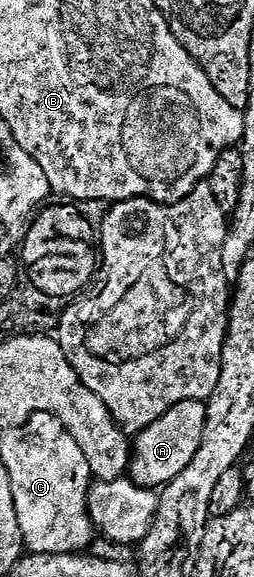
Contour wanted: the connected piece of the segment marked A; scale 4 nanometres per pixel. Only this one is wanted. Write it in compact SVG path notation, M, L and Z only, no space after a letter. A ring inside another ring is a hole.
M198 399L174 405L158 421L135 436L130 447L130 479L139 487L160 489L182 473L200 447L206 417L205 404Z

